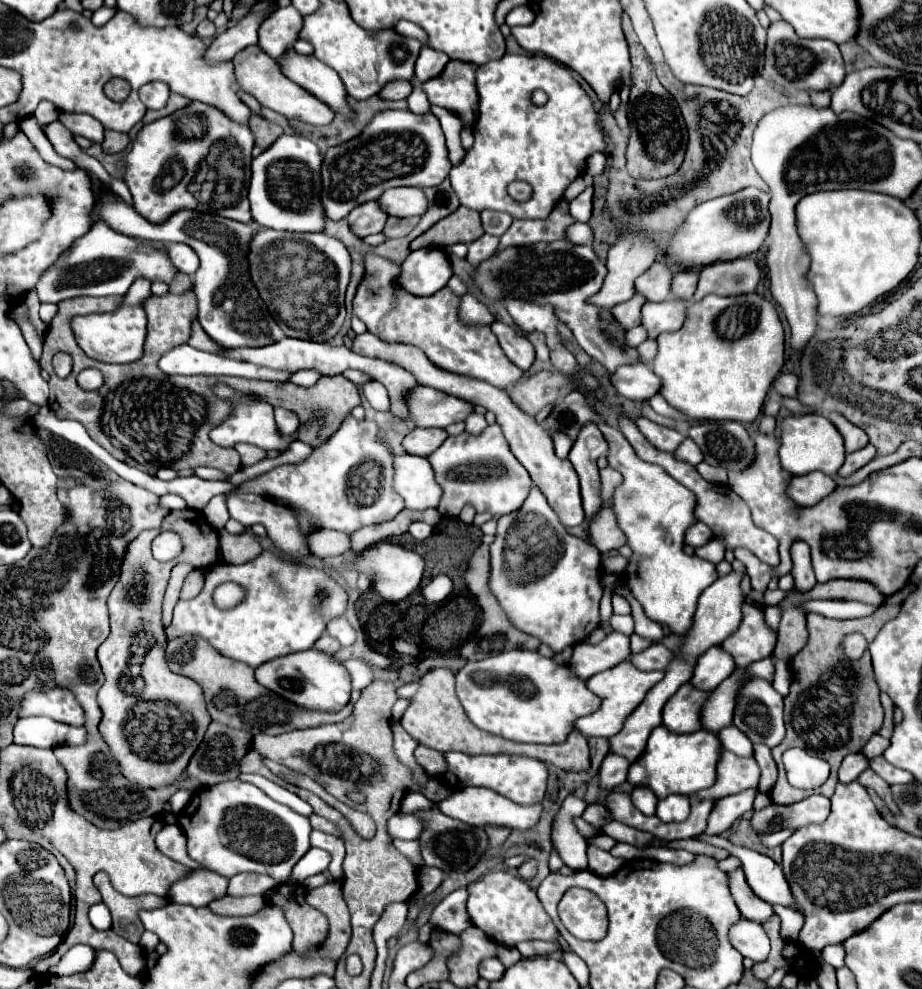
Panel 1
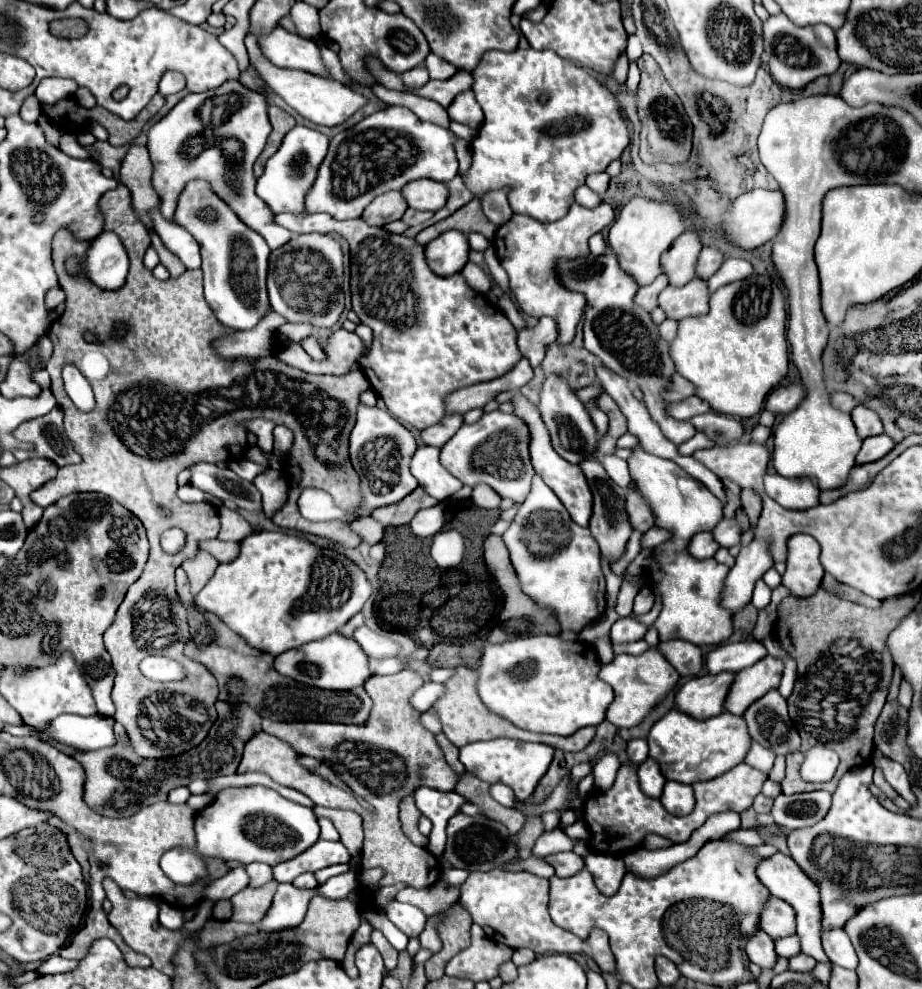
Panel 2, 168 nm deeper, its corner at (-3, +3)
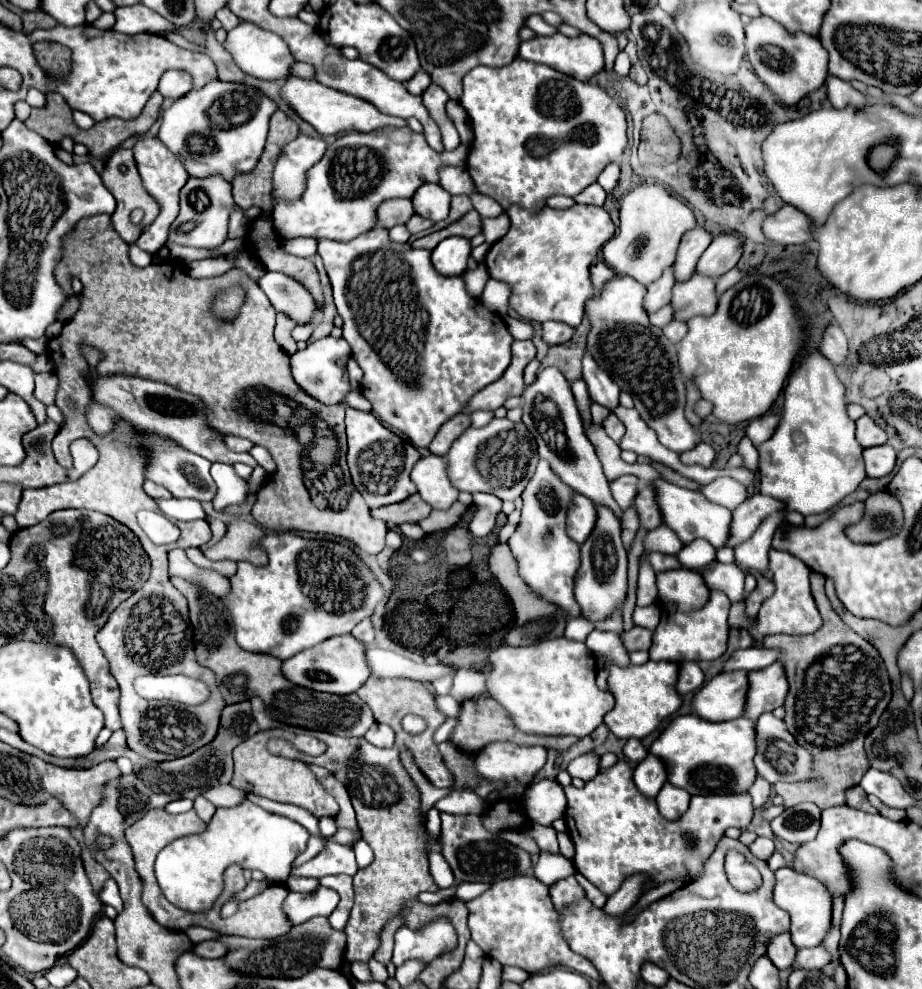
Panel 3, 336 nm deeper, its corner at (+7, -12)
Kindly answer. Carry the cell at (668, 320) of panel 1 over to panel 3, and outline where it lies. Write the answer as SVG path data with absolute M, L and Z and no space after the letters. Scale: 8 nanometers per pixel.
M694 272L690 280L680 282L672 290L672 306L676 308L676 320L690 320L698 314L712 314L718 308L716 282L710 276Z

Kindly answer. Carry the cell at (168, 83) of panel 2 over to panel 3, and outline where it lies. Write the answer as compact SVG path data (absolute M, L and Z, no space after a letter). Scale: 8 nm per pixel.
M168 70L158 84L158 92L162 92L164 98L176 100L184 96L188 90L192 90L192 76L184 70Z

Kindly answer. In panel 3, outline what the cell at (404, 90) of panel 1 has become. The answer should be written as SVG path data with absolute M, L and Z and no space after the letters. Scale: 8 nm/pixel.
M420 70L412 80L408 80L408 82L406 82L406 90L408 90L410 94L420 96L420 94L430 86L430 84L432 84L432 78L428 76L428 72Z

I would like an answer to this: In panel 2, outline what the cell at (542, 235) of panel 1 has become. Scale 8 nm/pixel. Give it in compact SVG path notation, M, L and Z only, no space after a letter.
M572 203L570 211L554 221L554 223L540 223L528 215L512 215L508 223L504 223L492 241L502 267L510 277L510 291L520 307L522 313L532 317L552 317L558 325L558 339L556 343L568 345L574 339L576 325L584 311L584 297L562 289L558 279L554 277L554 265L558 257L588 257L588 237L602 231L614 219L614 209L608 203L600 203L594 209L586 209L578 203Z

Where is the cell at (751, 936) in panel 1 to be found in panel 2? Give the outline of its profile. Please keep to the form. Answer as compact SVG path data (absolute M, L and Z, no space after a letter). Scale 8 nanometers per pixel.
M756 929L746 943L746 953L752 963L756 963L762 969L770 969L776 963L776 951L774 951L774 939L764 933L762 929Z

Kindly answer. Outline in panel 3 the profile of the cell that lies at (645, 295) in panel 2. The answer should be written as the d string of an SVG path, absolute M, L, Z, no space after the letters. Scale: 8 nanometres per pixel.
M668 266L668 268L664 270L664 274L648 286L648 296L646 296L648 314L656 312L658 308L666 306L666 304L672 300L672 286L674 286L674 284L676 284L674 272L672 272L672 266Z

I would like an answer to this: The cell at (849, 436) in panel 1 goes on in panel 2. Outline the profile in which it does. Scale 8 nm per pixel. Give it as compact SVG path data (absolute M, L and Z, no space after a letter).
M856 405L850 411L850 417L852 417L854 425L856 425L856 431L858 431L860 439L866 439L866 437L882 433L882 423L880 423L878 415L874 411L866 409L864 405Z

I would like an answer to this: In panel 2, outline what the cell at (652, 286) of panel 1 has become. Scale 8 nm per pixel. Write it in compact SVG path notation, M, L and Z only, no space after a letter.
M694 231L682 233L674 245L662 253L662 273L668 277L668 285L682 287L690 279L694 279L694 265L698 259L698 253L702 249L702 243Z

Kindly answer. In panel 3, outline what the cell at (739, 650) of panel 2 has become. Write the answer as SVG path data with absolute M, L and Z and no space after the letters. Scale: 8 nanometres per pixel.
M752 646L746 650L736 650L732 654L732 658L726 662L724 670L738 670L738 668L746 668L750 670L758 670L758 668L766 668L770 664L774 664L780 658L780 652L776 652L776 648L764 648L764 646Z

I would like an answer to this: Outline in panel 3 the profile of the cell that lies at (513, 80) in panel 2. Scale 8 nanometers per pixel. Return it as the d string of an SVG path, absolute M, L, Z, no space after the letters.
M522 58L502 68L476 66L470 70L464 76L464 94L458 102L464 106L474 132L466 168L478 192L500 202L504 210L512 204L520 204L536 212L550 196L580 194L586 186L596 182L598 172L622 156L628 144L626 114L606 90Z

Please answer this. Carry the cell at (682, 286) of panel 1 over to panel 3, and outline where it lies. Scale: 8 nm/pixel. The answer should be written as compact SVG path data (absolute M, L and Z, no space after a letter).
M718 234L712 244L704 250L698 260L696 272L704 272L706 276L722 276L732 270L742 256L742 240L736 234Z

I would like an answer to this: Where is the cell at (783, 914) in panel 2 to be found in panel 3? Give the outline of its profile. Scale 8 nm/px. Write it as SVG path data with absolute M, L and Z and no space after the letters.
M788 932L776 936L776 940L772 940L772 942L768 944L768 958L770 958L780 970L792 968L794 958L796 958L796 946L792 944Z

